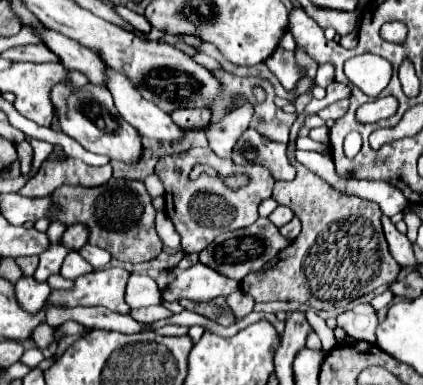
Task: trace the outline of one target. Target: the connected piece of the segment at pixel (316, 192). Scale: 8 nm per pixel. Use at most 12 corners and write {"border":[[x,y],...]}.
{"border":[[304,164],[272,198],[302,232],[240,282],[336,310],[398,278],[380,206]]}

